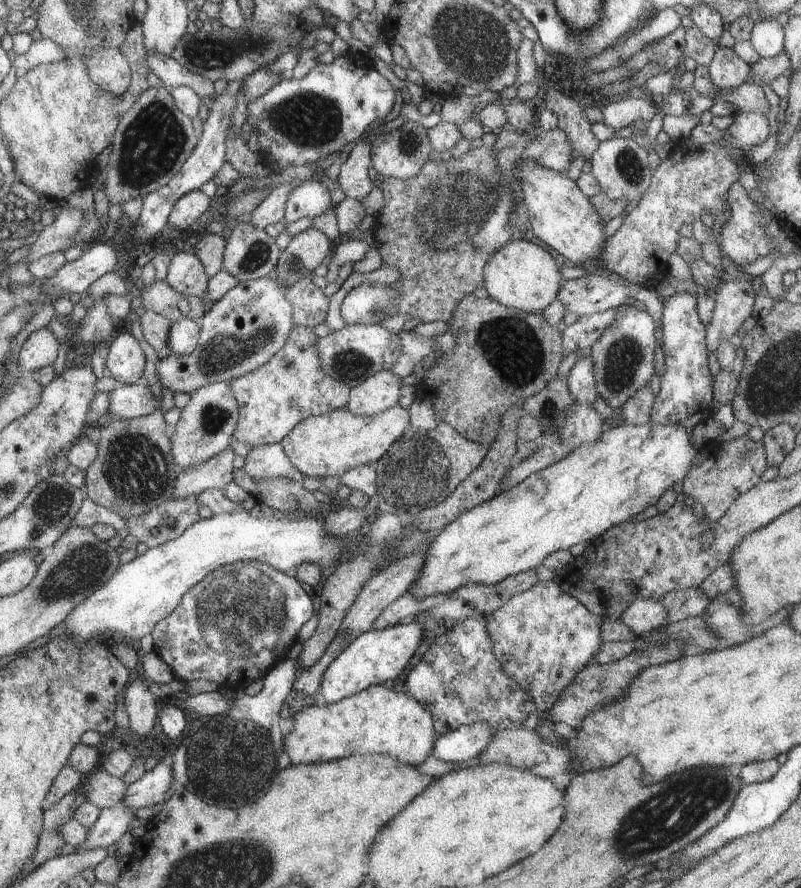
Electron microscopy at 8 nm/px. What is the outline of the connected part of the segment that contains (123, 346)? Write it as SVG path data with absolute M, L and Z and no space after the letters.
M120 334L108 349L106 371L122 385L136 385L144 370L144 354L135 336Z

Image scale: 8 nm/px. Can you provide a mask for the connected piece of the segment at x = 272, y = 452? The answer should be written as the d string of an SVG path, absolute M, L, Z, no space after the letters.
M280 443L252 447L247 450L244 457L244 472L253 481L282 477L283 479L302 483L304 475L287 457Z

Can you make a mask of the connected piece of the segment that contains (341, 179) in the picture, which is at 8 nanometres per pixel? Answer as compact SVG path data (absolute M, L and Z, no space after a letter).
M371 138L358 142L348 154L346 162L340 166L337 184L347 197L364 200L376 186L370 180L368 170L372 166L370 156Z

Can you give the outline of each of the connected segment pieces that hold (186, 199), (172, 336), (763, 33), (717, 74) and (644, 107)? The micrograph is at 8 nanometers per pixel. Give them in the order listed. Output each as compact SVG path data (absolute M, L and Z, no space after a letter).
M199 189L194 190L182 196L182 198L176 202L167 224L170 228L184 230L184 228L188 228L192 222L196 222L208 208L210 208L210 198L204 196Z
M188 318L172 323L168 334L168 350L174 356L186 356L201 342L201 322Z
M777 19L758 21L750 34L750 42L760 57L773 58L784 50L785 34Z
M718 47L707 70L710 82L716 88L730 90L747 82L750 67L735 53L733 48Z
M643 95L613 98L601 107L603 124L619 131L628 127L641 116L650 117L656 111L656 106Z

